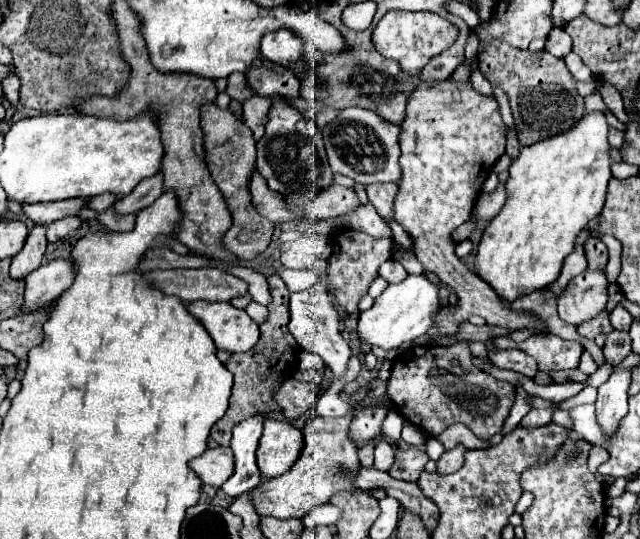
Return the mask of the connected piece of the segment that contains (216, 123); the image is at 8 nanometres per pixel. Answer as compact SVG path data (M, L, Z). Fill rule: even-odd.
M214 102L200 106L200 126L204 132L206 166L216 186L224 192L226 202L234 214L234 224L224 234L222 244L240 260L250 262L268 248L274 232L274 224L260 216L252 206L252 196L248 190L250 174L254 174L256 170L256 140L252 138L252 132L244 126L244 122L240 122L228 108L218 108Z

